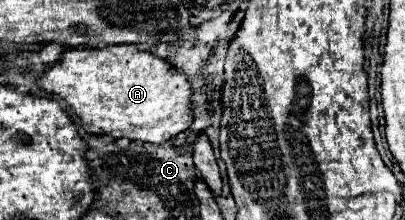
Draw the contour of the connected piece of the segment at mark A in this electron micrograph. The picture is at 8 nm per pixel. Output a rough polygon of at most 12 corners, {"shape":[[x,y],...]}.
{"shape":[[120,44],[68,48],[38,86],[88,134],[164,144],[188,78]]}

